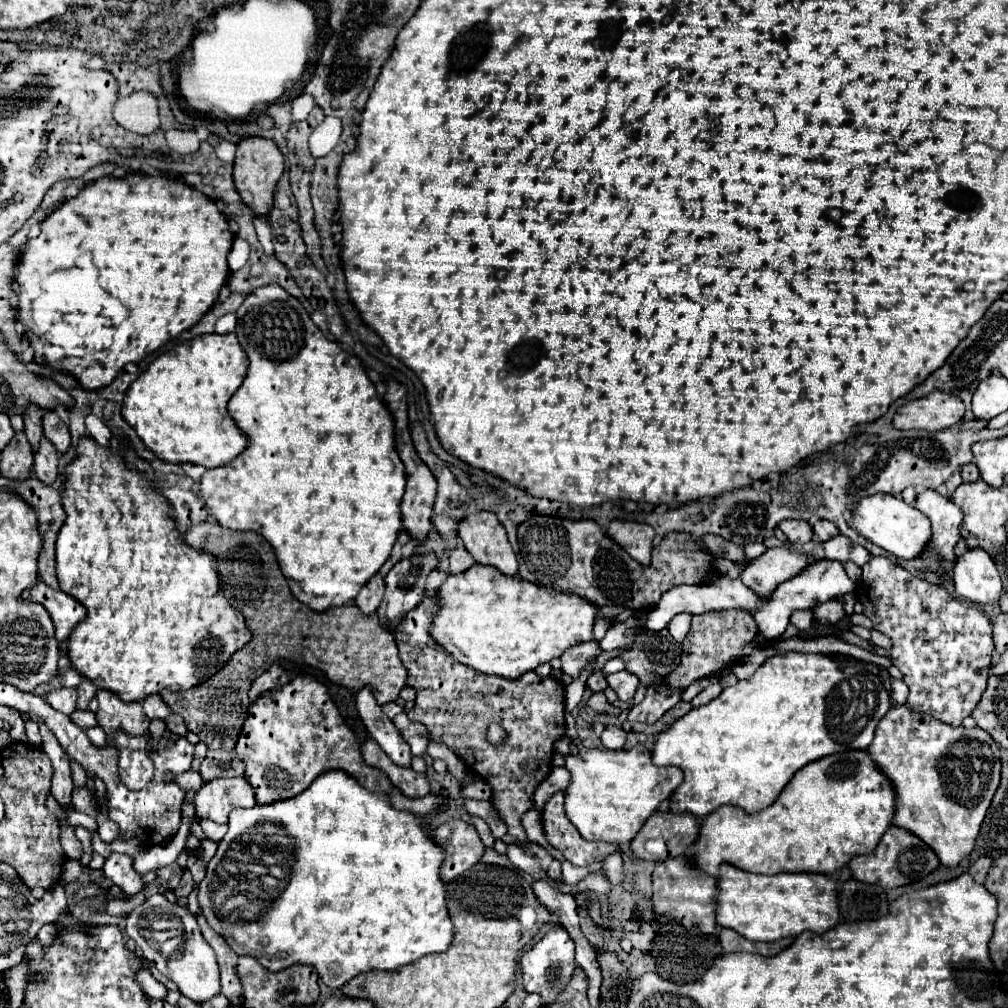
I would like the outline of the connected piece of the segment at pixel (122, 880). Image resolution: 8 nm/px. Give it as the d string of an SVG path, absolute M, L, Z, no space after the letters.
M112 852L104 862L104 874L110 876L110 880L120 886L124 892L140 892L144 888L142 878L132 868L132 858L124 854Z

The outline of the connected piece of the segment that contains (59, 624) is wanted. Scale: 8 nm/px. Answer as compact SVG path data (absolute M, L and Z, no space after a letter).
M38 582L34 588L30 588L28 596L24 594L24 598L40 602L48 610L48 614L56 626L56 638L60 642L68 640L72 628L76 628L76 624L86 618L86 608L78 600L74 600L66 592L52 590L44 582Z

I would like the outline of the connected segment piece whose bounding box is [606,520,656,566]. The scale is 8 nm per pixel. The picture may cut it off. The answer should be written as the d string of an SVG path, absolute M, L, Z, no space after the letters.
M612 520L608 526L608 536L618 542L634 560L640 564L650 564L650 552L652 552L652 538L654 528L640 522L624 522L624 520Z

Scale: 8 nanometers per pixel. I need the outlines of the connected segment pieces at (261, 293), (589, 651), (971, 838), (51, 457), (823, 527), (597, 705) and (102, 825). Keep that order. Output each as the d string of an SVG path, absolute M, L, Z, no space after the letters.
M268 284L268 286L256 288L244 300L244 304L238 308L236 316L238 316L236 334L238 334L242 348L246 350L246 354L250 358L250 368L248 368L248 374L246 374L242 386L230 398L228 412L234 416L238 428L242 428L250 436L250 446L240 456L236 456L230 464L214 468L214 470L206 470L206 474L200 480L198 494L206 502L208 514L212 518L216 518L224 528L254 530L254 532L262 534L274 546L278 564L280 564L284 576L288 578L294 596L300 602L308 604L316 612L322 612L332 606L350 604L358 596L360 588L386 562L386 558L390 556L390 550L398 538L398 532L402 530L400 504L402 504L402 496L406 490L406 476L404 476L404 464L402 464L398 452L394 450L394 420L390 420L390 410L378 398L378 392L376 392L374 384L370 382L368 374L364 372L362 362L354 354L348 354L346 350L342 350L334 340L328 340L322 334L322 330L310 320L302 302L298 302L298 298L294 298L286 290L282 290L282 286Z
M596 640L572 646L560 658L562 660L562 672L568 674L568 676L572 676L572 678L578 678L582 674L582 670L588 666L588 662L592 658L598 658L600 654L602 654L602 648L598 646Z
M894 706L894 708L890 708L890 712L878 722L876 738L874 738L874 742L870 744L868 750L870 750L870 756L872 756L872 760L876 762L876 766L892 780L892 784L894 784L894 788L896 788L898 804L896 804L896 814L894 814L894 824L900 826L900 828L906 828L906 830L910 830L912 834L916 834L918 838L926 840L926 844L928 844L930 848L934 848L934 852L938 854L938 858L940 858L940 862L942 862L944 866L958 866L960 860L966 858L966 856L974 850L974 844L976 844L976 838L978 838L982 820L986 818L986 812L988 812L990 802L992 802L992 796L994 796L994 792L996 792L996 788L998 788L998 784L1000 784L1000 748L998 748L998 744L996 744L996 742L990 738L990 734L984 732L982 728L972 728L972 730L968 730L968 728L964 728L964 726L954 728L954 726L948 726L948 724L944 724L944 722L940 722L940 720L934 720L934 718L928 716L928 714L910 712L906 706Z
M42 438L42 444L34 454L34 476L44 484L52 484L58 476L58 452L46 438Z
M818 520L814 524L814 534L816 534L816 538L820 542L826 542L826 540L830 540L830 538L834 538L838 534L838 528L836 528L836 524L832 524L828 520Z
M602 692L600 694L592 694L590 700L588 700L588 706L598 710L598 712L608 712L609 715L614 715L616 718L621 714L621 710L610 704Z
M99 809L99 815L96 818L98 824L97 833L102 841L105 843L111 843L119 836L119 828L117 824L108 818L105 818Z

